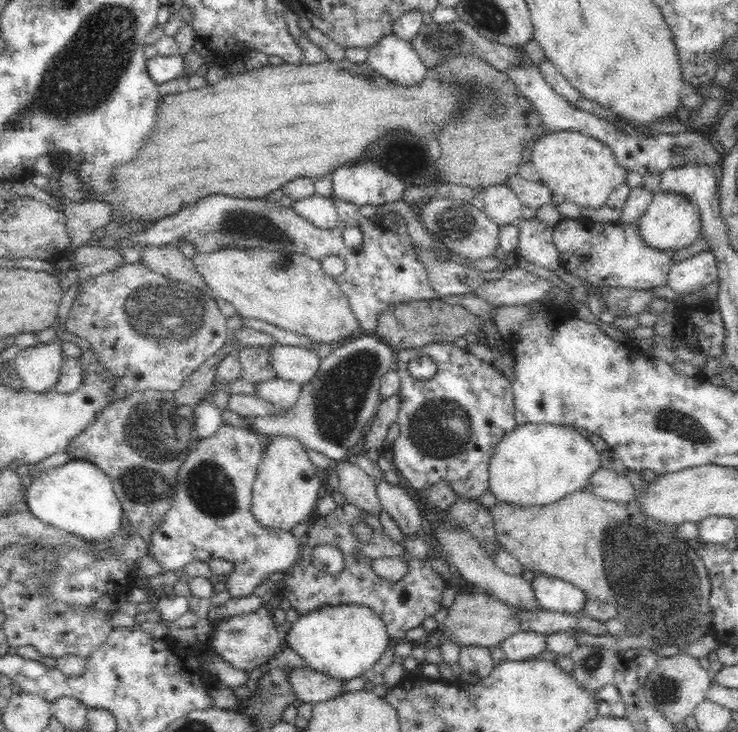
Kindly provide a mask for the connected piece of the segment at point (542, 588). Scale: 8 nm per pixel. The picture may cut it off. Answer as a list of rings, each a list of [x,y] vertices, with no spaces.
[[[534,573],[536,578],[530,580],[538,604],[542,609],[554,612],[582,613],[586,595],[570,582],[559,578],[550,578]]]

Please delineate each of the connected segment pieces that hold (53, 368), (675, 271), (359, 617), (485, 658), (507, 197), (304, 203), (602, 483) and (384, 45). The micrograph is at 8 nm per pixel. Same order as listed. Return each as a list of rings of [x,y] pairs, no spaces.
[[[62,344],[37,345],[18,352],[12,363],[24,389],[44,394],[56,386],[64,358]]]
[[[700,252],[671,266],[667,286],[680,294],[693,294],[718,278],[718,261],[708,252]]]
[[[326,605],[319,609],[301,614],[283,635],[284,646],[295,650],[308,664],[310,669],[332,675],[337,680],[351,680],[360,675],[371,675],[374,663],[382,656],[386,647],[392,644],[386,625],[370,607],[362,605]]]
[[[462,646],[458,662],[462,667],[459,681],[468,684],[482,681],[495,666],[490,649],[480,646]]]
[[[506,183],[485,187],[479,198],[484,202],[483,212],[499,228],[507,225],[519,226],[523,205]]]
[[[314,193],[308,198],[293,201],[291,208],[314,227],[330,230],[337,226],[337,206],[332,197]]]
[[[602,467],[592,474],[584,490],[607,501],[624,503],[634,501],[637,493],[624,473]]]
[[[394,33],[382,36],[380,42],[367,49],[367,63],[398,86],[420,84],[429,75],[418,52]]]

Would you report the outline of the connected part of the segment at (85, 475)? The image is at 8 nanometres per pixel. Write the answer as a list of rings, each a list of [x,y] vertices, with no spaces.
[[[70,459],[65,464],[42,471],[36,480],[28,483],[25,502],[28,510],[42,522],[86,541],[109,539],[120,530],[123,508],[111,479],[87,460]]]

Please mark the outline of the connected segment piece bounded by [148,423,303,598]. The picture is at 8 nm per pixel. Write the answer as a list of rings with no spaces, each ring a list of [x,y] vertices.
[[[222,424],[212,435],[200,439],[194,450],[186,455],[178,469],[178,482],[174,488],[174,502],[159,520],[159,525],[149,538],[149,555],[160,565],[163,572],[183,569],[192,560],[209,561],[211,558],[222,558],[232,562],[233,570],[227,574],[225,590],[231,598],[250,596],[274,572],[285,573],[298,562],[301,556],[302,540],[290,531],[270,529],[256,521],[252,508],[252,488],[255,474],[262,456],[262,446],[255,432],[243,427]]]

